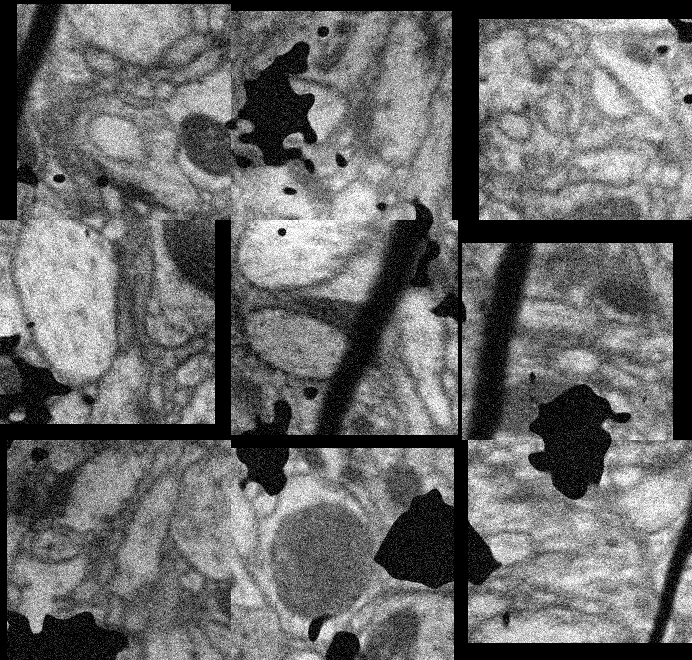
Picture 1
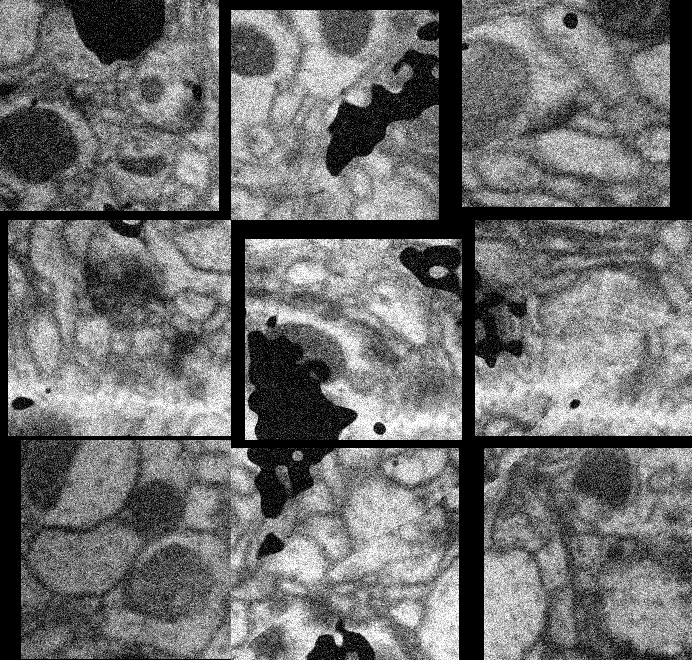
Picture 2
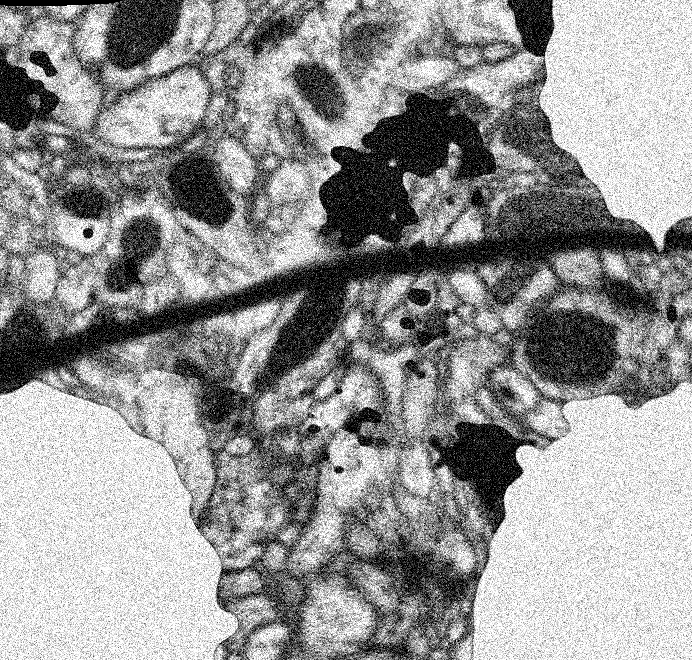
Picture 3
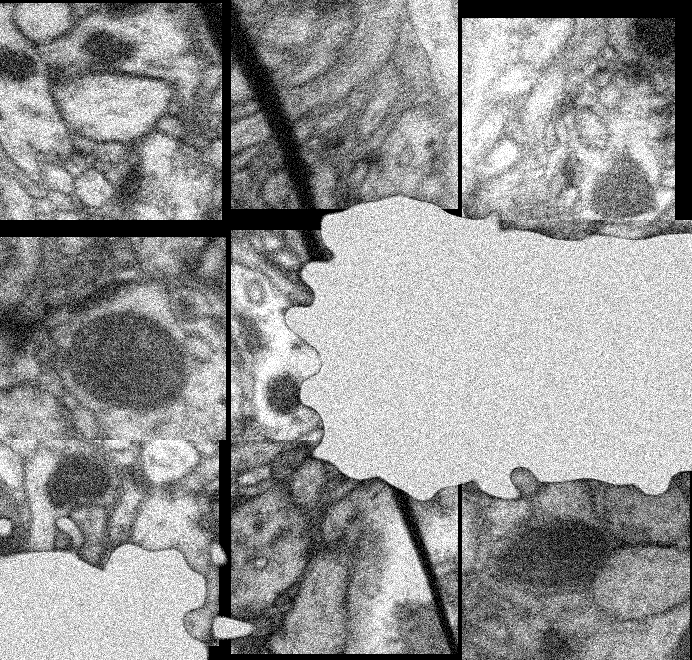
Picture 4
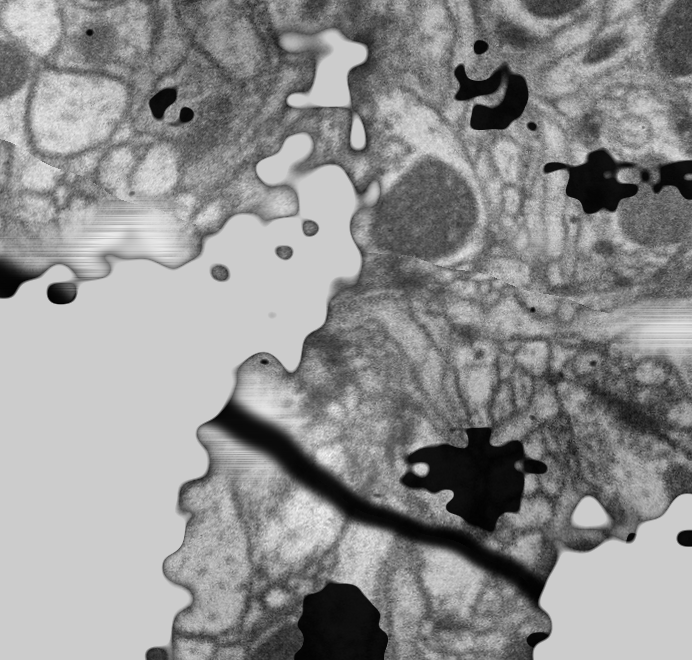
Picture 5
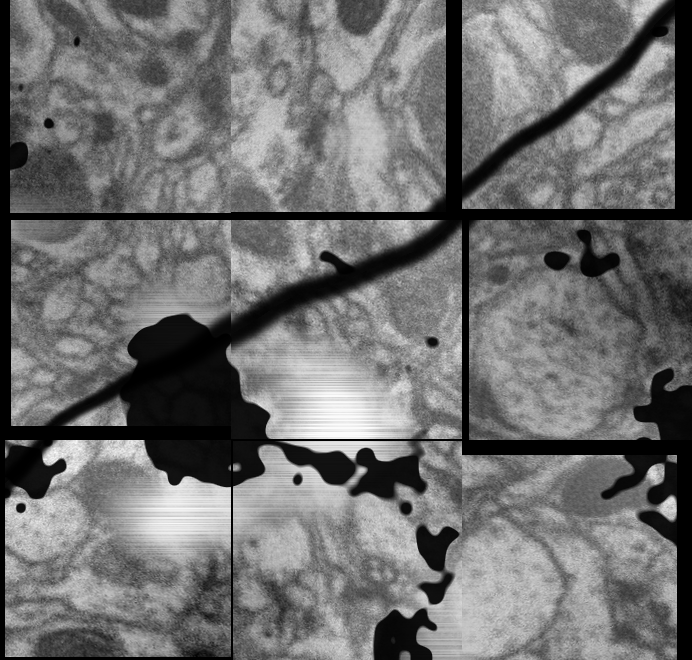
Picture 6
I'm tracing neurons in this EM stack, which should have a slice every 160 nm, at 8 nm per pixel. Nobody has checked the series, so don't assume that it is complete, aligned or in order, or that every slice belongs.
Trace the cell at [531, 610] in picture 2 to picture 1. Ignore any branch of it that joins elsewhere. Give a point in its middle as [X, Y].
[67, 278]

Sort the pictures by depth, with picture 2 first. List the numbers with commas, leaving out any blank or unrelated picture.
2, 6, 5, 4, 1, 3

